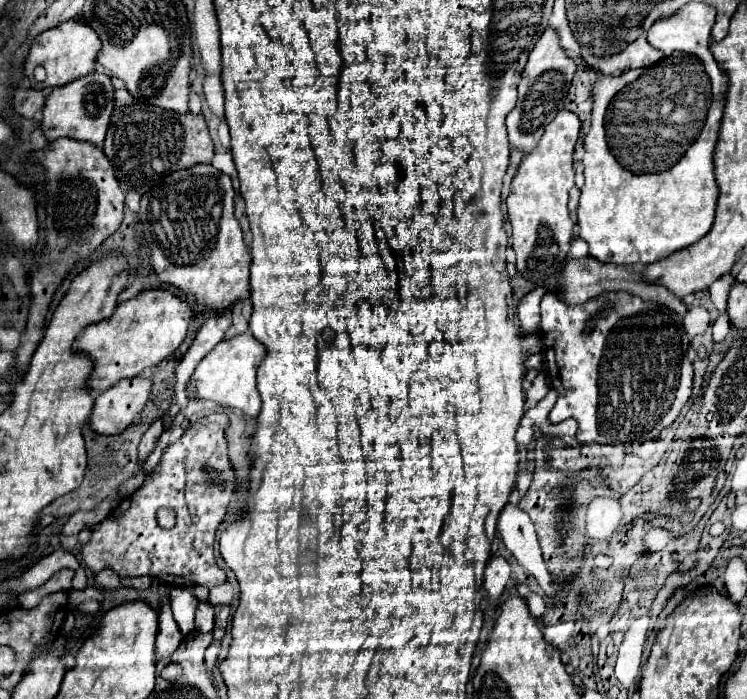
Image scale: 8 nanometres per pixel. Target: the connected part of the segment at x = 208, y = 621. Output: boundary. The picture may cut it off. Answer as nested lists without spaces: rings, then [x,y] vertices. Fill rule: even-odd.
[[[199,602],[197,612],[195,612],[195,628],[199,632],[213,630],[213,604],[211,602]]]

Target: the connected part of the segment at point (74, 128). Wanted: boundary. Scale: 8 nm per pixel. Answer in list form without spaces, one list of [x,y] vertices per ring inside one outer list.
[[[91,72],[83,78],[77,78],[75,82],[55,88],[47,94],[45,106],[43,106],[43,120],[41,120],[41,132],[47,140],[55,140],[59,136],[67,136],[79,142],[91,142],[95,146],[103,144],[105,132],[109,128],[109,118],[113,112],[113,86],[107,74]]]

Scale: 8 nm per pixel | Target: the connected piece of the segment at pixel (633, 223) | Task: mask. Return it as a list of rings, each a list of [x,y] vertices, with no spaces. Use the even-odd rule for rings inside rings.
[[[691,2],[685,4],[683,8],[679,8],[679,12],[673,12],[669,18],[657,20],[651,28],[649,28],[649,42],[665,52],[665,58],[649,70],[643,70],[641,76],[635,82],[625,82],[621,80],[621,84],[615,84],[615,76],[599,76],[593,90],[591,90],[591,98],[593,98],[593,112],[591,112],[591,130],[583,140],[583,166],[585,166],[585,184],[581,188],[581,196],[579,196],[579,208],[577,208],[577,224],[579,224],[579,236],[587,242],[589,246],[589,256],[593,256],[599,262],[611,262],[611,264],[651,264],[657,262],[693,242],[697,242],[699,238],[703,238],[715,218],[715,206],[717,206],[717,196],[719,196],[719,186],[715,180],[715,164],[713,164],[713,154],[715,154],[715,140],[719,140],[719,128],[721,128],[721,116],[723,116],[723,106],[725,106],[725,94],[727,94],[727,74],[721,72],[719,64],[715,62],[711,50],[709,50],[709,42],[711,42],[711,28],[715,24],[715,16],[717,10],[711,4],[701,4],[701,2]],[[615,154],[629,154],[629,170],[625,170],[621,166],[621,162],[615,158]],[[631,170],[663,170],[663,172],[655,172],[655,174],[635,174]]]

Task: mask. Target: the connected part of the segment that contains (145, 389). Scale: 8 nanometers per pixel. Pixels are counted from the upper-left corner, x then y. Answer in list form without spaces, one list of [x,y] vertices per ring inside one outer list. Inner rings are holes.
[[[149,378],[121,380],[95,398],[89,428],[97,434],[121,434],[143,410],[151,394]]]

